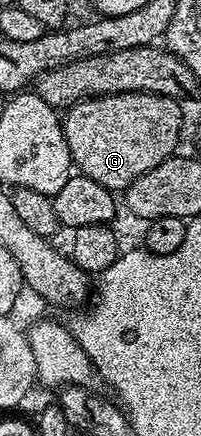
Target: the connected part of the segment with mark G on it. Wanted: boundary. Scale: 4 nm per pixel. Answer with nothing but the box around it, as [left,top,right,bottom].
[62,93,182,192]

